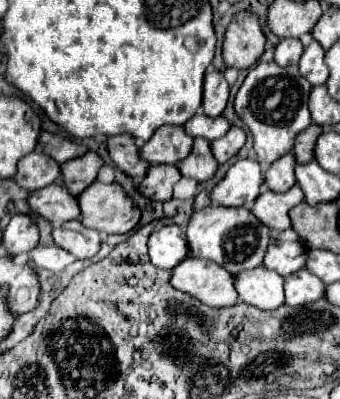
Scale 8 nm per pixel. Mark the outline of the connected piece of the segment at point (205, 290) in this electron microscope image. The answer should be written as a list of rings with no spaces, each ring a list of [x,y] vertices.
[[[189,256],[175,266],[171,284],[181,292],[199,298],[207,306],[227,308],[239,300],[233,274],[219,264],[201,258]]]

